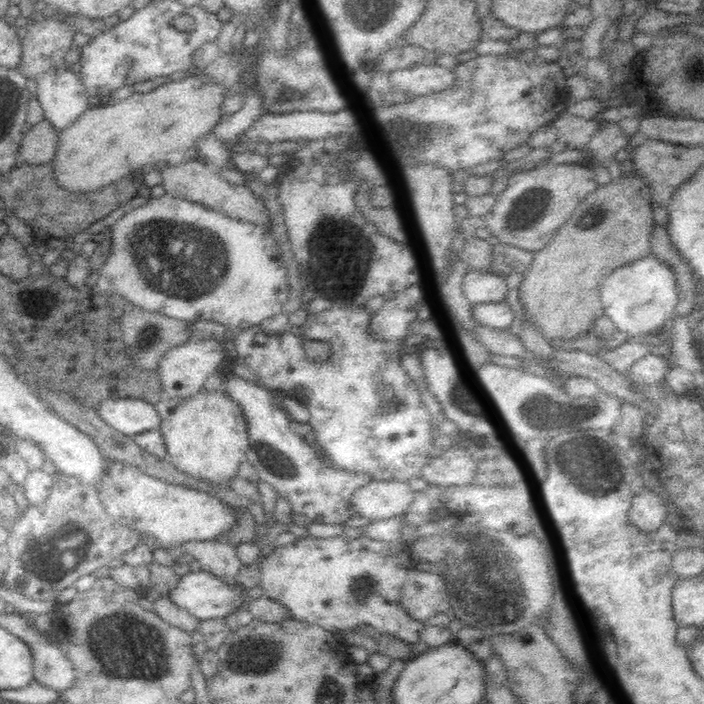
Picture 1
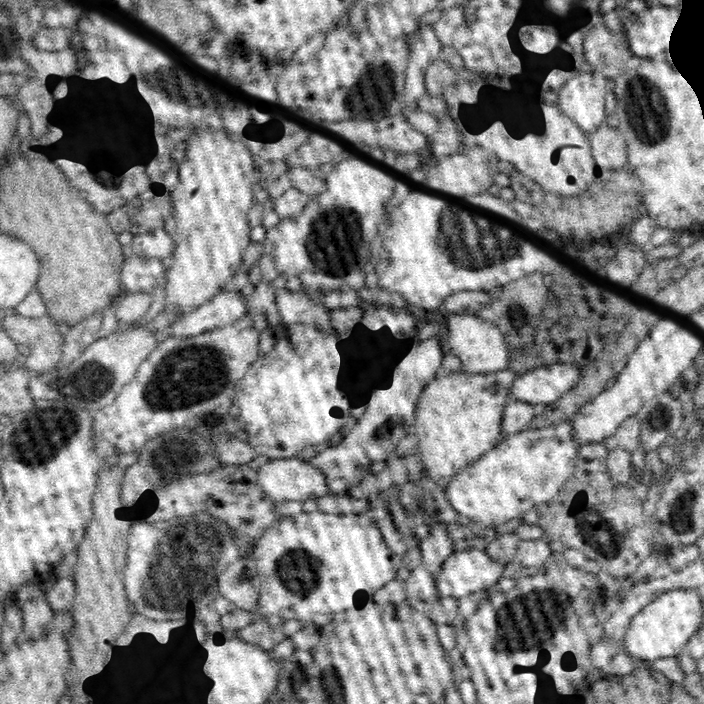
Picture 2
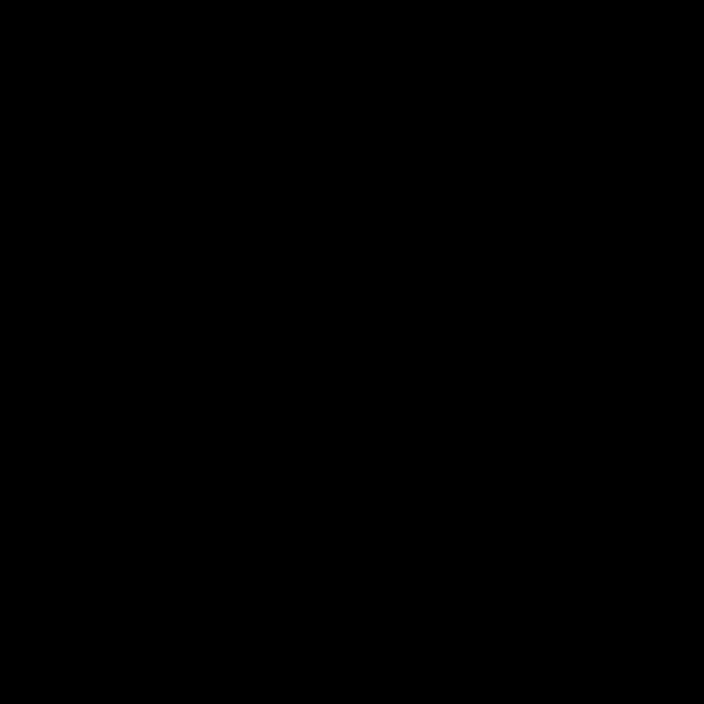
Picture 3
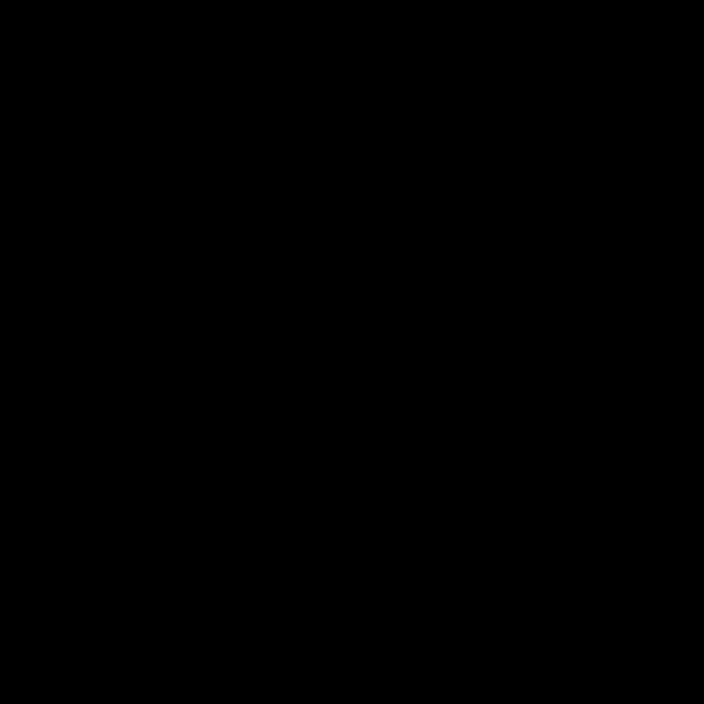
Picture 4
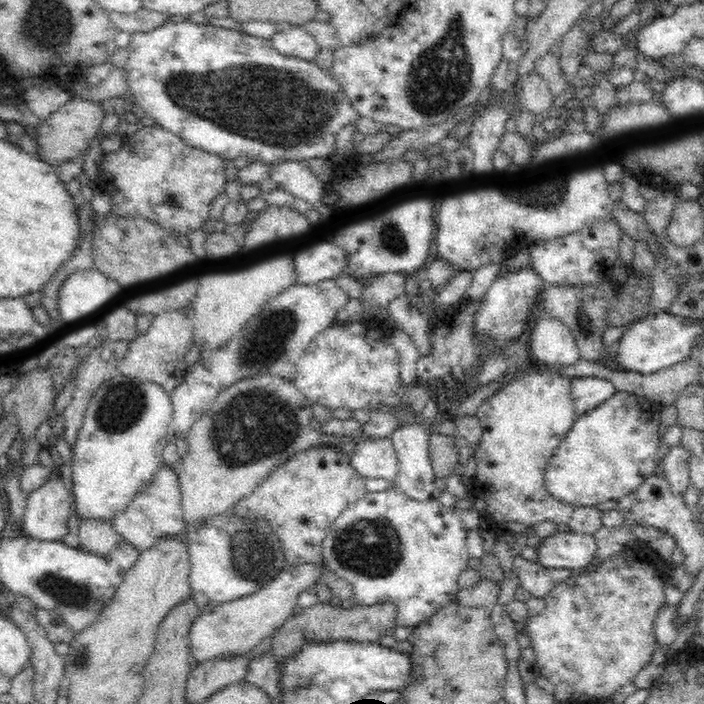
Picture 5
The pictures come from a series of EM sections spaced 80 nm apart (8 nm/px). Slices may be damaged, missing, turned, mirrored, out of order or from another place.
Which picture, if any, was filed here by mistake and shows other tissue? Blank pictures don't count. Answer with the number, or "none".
none

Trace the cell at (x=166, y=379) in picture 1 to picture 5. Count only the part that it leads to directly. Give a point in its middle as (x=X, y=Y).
(x=551, y=344)

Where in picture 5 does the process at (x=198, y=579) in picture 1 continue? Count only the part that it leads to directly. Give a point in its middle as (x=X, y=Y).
(x=569, y=550)

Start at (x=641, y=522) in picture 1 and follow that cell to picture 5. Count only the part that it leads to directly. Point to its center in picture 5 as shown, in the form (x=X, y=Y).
(x=47, y=514)

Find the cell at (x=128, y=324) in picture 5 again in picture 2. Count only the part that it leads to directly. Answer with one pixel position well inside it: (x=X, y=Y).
(x=39, y=335)

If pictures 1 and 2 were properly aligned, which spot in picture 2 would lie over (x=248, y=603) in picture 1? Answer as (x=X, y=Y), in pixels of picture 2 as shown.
(x=411, y=580)

